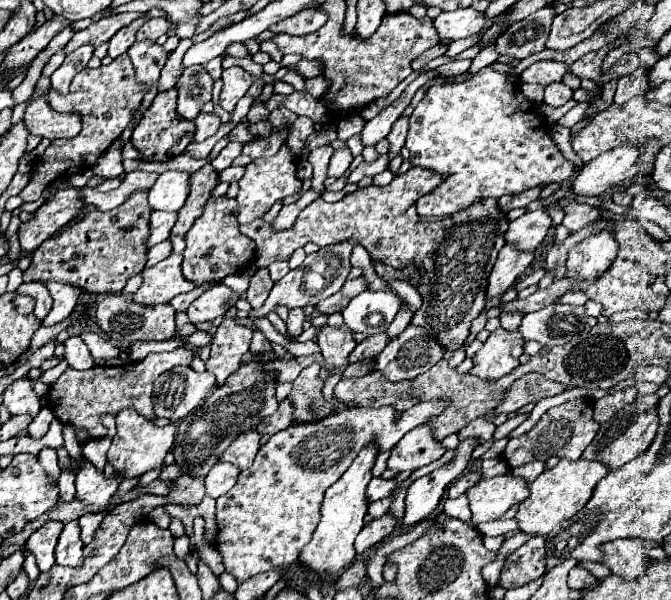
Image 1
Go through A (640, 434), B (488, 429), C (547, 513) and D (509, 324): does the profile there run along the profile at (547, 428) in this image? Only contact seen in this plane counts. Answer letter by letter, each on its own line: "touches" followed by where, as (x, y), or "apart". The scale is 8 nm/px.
A: touches (591, 440)
B: apart
C: touches (570, 459)
D: apart

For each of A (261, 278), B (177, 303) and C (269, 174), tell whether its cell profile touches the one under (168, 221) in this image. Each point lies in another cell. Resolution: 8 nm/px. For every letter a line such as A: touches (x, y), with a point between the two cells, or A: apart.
A: apart
B: apart
C: apart

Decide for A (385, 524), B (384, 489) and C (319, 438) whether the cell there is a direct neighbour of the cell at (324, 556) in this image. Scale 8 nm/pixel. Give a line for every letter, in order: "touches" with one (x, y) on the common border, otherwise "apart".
A: touches (355, 540)
B: touches (365, 490)
C: touches (331, 485)

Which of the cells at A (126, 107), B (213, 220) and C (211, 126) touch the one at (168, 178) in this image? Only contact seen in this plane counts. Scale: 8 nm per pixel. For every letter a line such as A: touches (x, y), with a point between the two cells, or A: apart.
A: apart
B: apart
C: apart

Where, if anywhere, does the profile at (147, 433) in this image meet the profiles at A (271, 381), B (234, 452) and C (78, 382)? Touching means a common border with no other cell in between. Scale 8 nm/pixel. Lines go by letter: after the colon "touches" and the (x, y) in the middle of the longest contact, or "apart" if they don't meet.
A: touches (175, 435)
B: apart
C: touches (137, 411)

